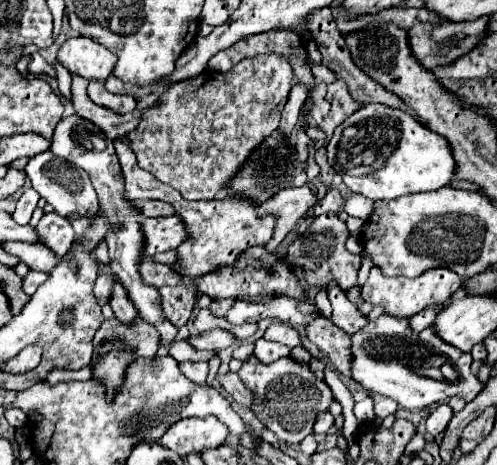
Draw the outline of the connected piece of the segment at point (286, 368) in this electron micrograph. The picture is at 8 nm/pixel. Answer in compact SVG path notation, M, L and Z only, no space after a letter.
M250 355L242 363L238 377L254 393L254 403L252 403L254 415L266 425L266 429L270 429L280 441L288 445L300 443L304 437L308 437L312 433L316 415L320 411L328 411L334 399L332 389L314 373L310 371L304 373L302 365L292 357L282 357L278 361L272 361L270 365L264 365L254 355Z

